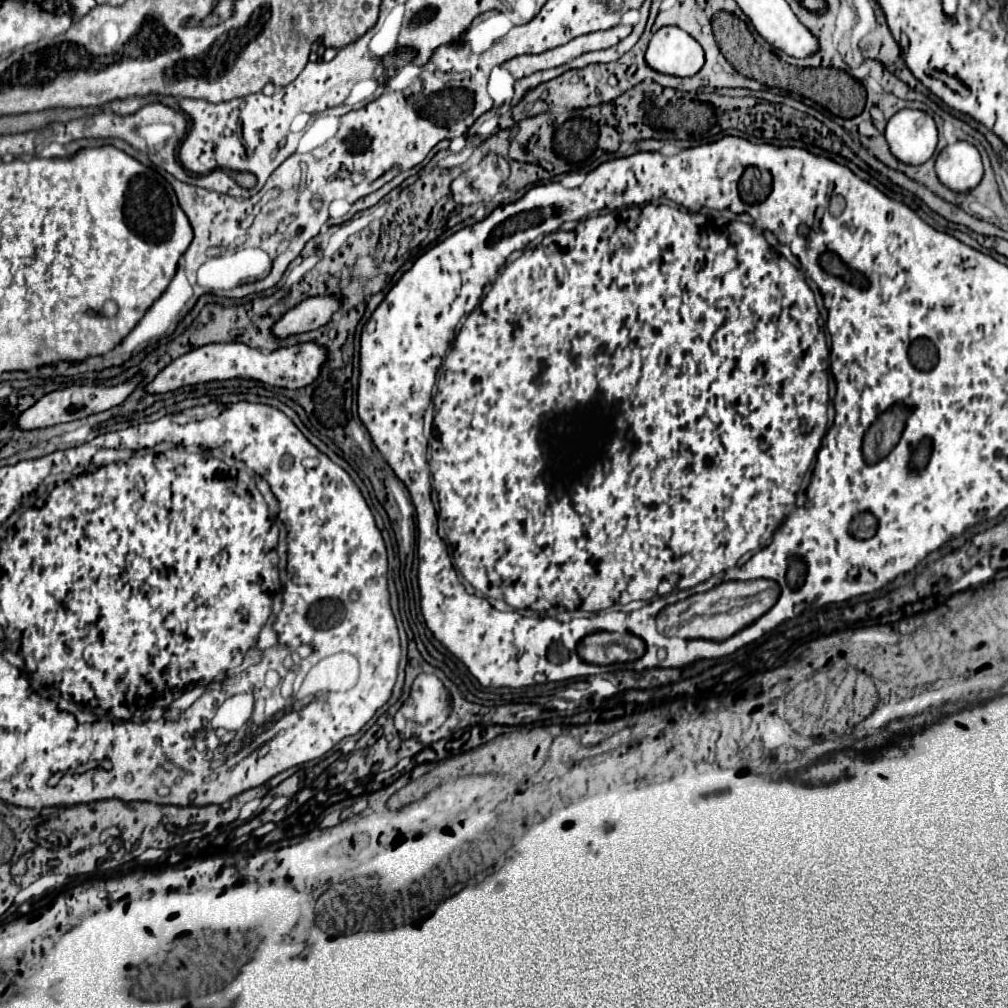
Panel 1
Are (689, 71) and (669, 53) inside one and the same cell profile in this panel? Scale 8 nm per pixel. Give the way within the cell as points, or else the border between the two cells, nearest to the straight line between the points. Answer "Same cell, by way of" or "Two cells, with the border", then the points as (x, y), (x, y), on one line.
Same cell, by way of (682, 58)

